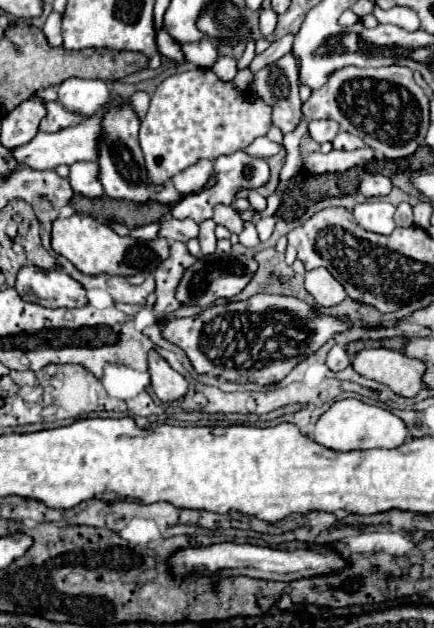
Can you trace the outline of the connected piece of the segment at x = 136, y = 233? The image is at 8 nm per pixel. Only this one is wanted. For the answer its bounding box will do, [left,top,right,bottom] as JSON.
[131,221,161,241]

